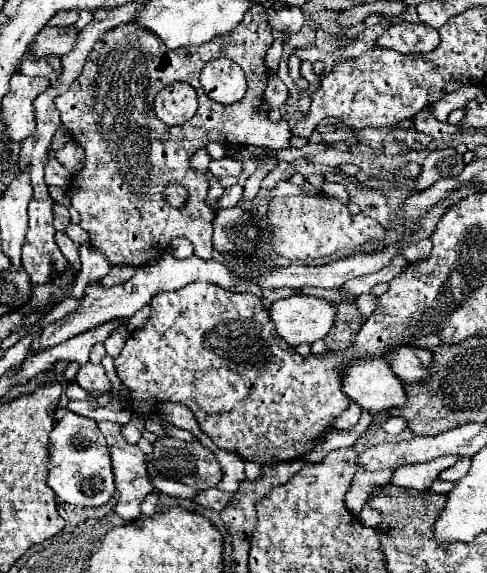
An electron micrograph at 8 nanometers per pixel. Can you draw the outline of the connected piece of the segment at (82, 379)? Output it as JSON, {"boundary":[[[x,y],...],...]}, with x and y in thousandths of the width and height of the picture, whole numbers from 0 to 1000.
{"boundary":[[[189,632],[164,639],[164,649],[156,653],[156,667],[177,684],[220,684],[228,677],[214,640]]]}

